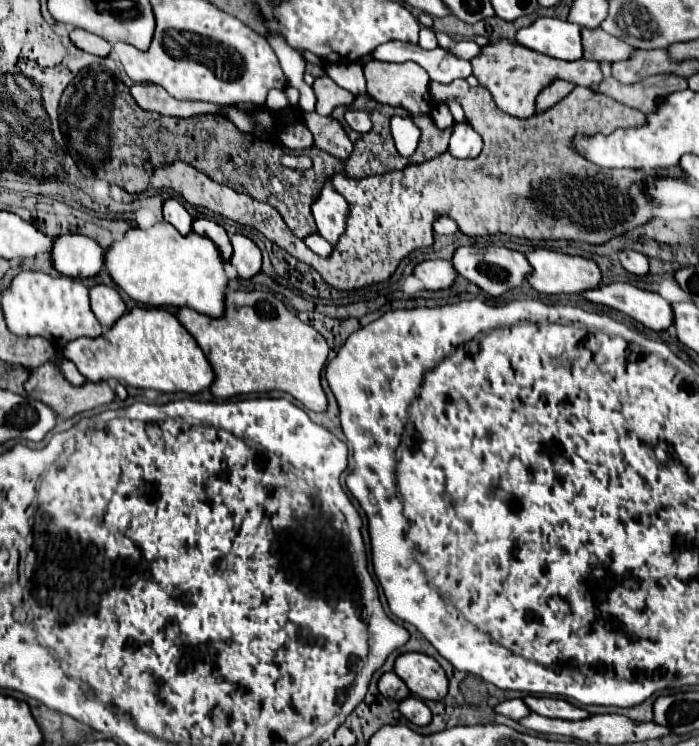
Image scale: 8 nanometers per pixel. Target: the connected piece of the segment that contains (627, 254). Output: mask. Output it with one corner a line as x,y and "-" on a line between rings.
622,250
620,252
620,262
630,274
636,274
636,276
646,276
648,274
648,258
640,252

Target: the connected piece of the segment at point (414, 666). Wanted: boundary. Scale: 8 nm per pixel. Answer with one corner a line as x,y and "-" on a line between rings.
420,652
400,654
394,672
404,680
410,692
422,700
442,700
448,692
448,678
432,656

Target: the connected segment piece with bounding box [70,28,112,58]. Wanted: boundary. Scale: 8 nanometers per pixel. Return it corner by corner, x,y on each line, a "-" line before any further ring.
72,30
70,32
70,40
84,52
88,54
94,54
94,56
100,56
100,58
106,58
110,52
112,52
112,46
102,40
100,36
92,34
92,32
86,32
86,30

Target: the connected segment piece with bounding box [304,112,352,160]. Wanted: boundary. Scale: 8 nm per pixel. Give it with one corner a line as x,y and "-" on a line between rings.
316,112
304,114
304,124
312,130
314,146
320,146
320,150
330,152
336,158
348,158
352,152
352,142
346,136
344,128
338,126
338,122
330,116
318,116

